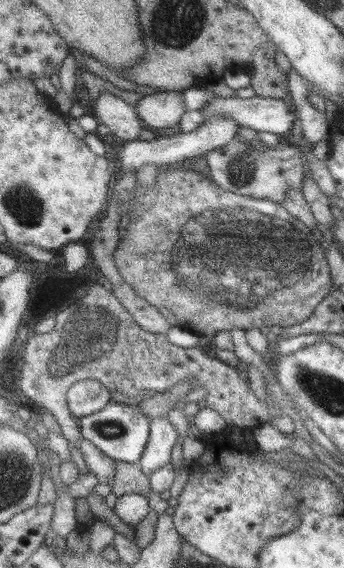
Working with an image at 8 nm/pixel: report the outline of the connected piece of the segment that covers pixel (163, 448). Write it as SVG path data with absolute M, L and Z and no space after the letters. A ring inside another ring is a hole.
M165 414L151 418L148 439L137 461L139 469L148 476L169 463L169 454L175 441L177 441L177 430L167 422Z

